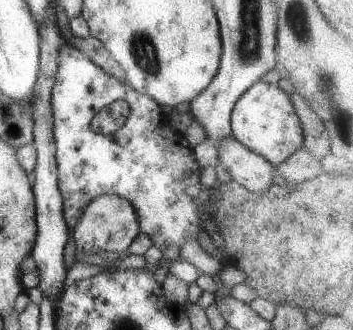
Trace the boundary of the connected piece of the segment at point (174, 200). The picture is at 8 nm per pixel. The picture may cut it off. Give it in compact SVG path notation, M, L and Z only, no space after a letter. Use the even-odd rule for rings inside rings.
M63 35L64 43L58 50L58 67L51 93L51 108L54 116L54 139L58 166L58 187L62 194L63 214L67 226L73 230L81 220L85 207L98 196L115 195L127 199L135 209L141 232L152 240L158 249L173 246L177 250L187 240L197 240L203 227L200 211L206 210L213 221L212 204L219 197L219 182L212 188L201 184L203 167L195 159L193 147L187 142L185 134L165 124L161 105L146 94L137 92L127 82L109 76L109 71L95 65L89 57L69 43ZM124 100L129 103L130 113L127 122L113 134L97 134L89 128L95 113L108 103Z

